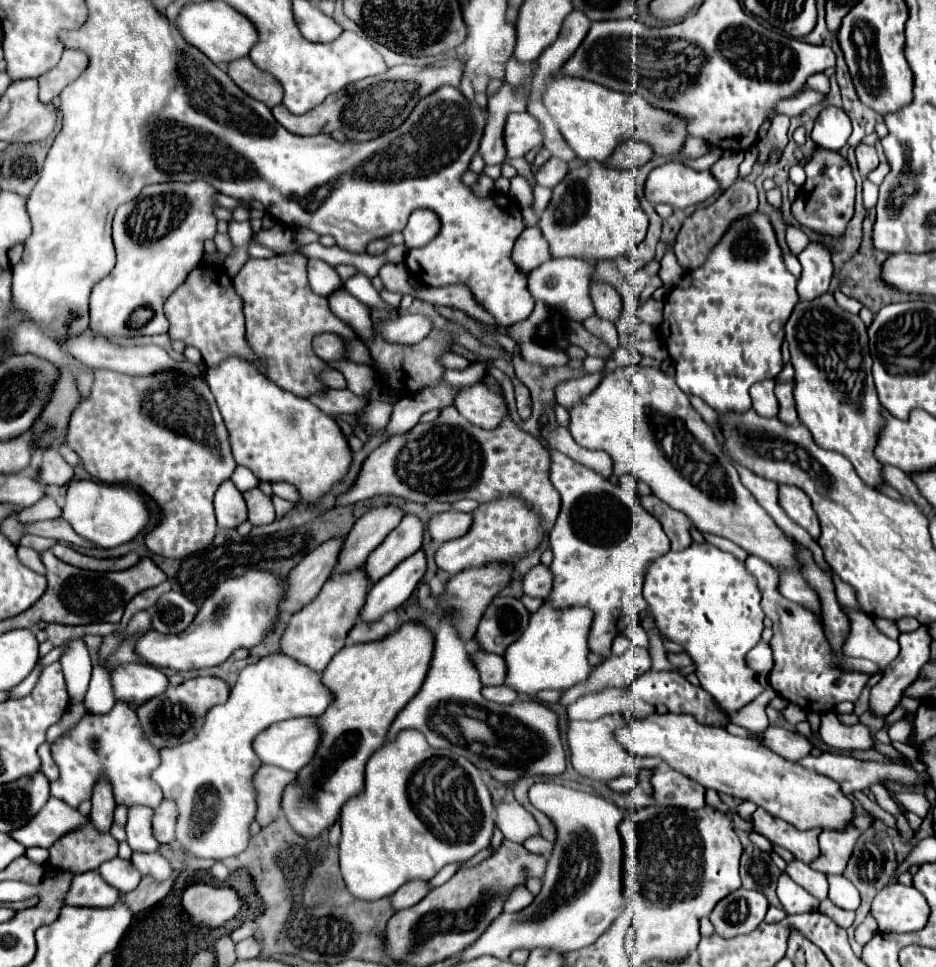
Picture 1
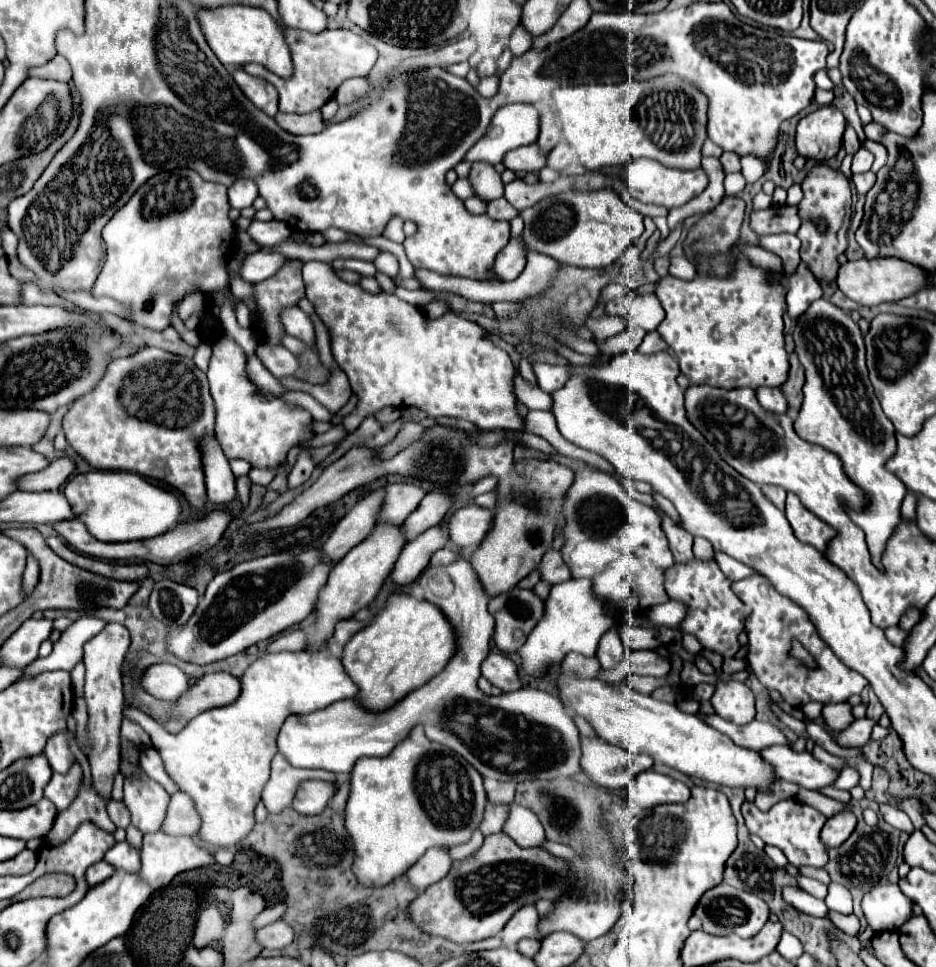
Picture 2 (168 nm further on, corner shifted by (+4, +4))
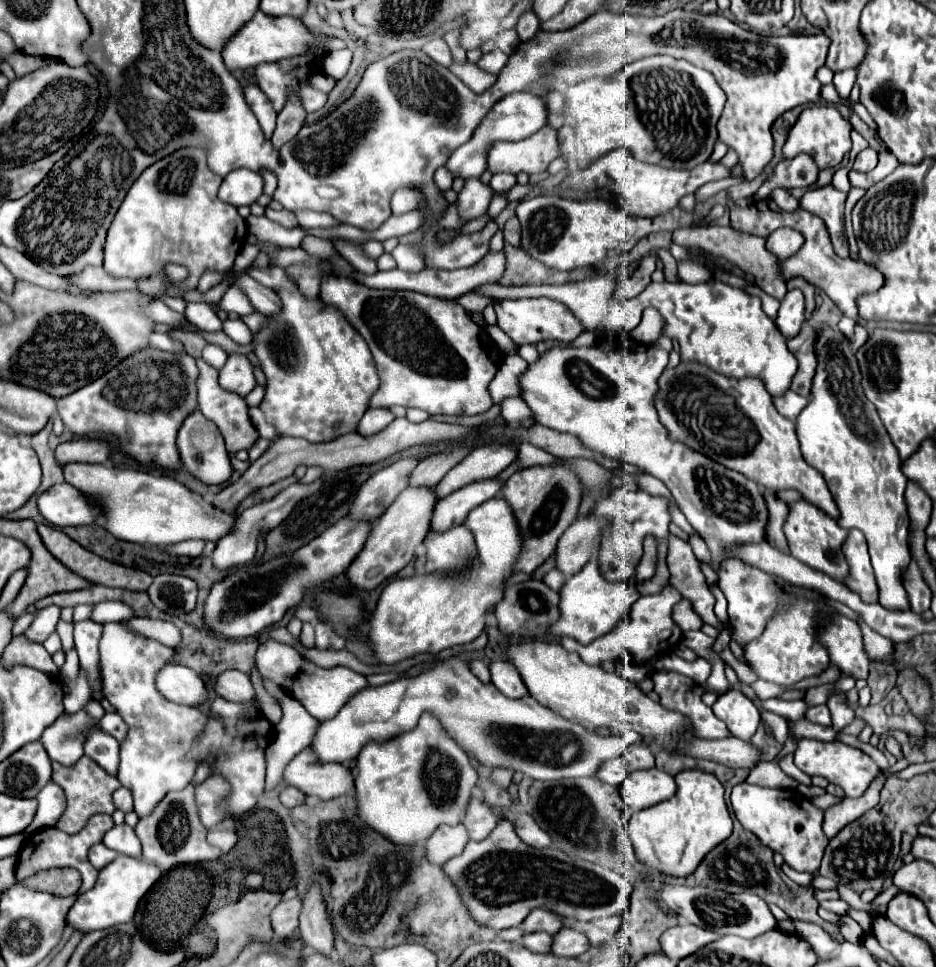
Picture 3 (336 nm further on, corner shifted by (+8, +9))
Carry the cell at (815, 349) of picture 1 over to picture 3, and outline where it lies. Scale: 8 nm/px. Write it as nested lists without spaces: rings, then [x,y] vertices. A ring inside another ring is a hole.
[[[825,326],[817,340],[817,374],[813,378],[811,402],[797,418],[797,436],[803,458],[827,480],[833,500],[841,512],[837,524],[845,530],[857,528],[865,534],[871,564],[879,586],[879,604],[893,612],[911,610],[901,582],[909,556],[909,514],[905,504],[907,476],[901,472],[899,454],[889,440],[875,406],[865,398],[861,372],[851,354],[849,340],[835,328]]]

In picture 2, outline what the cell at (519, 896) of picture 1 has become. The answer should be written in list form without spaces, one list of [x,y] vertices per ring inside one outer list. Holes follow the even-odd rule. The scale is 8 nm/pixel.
[[[523,905],[523,909],[517,909],[513,913],[511,921],[507,921],[507,925],[501,931],[503,945],[509,947],[509,949],[515,949],[517,941],[523,939],[523,937],[539,939],[537,921],[539,921],[539,915],[535,911],[535,905]]]

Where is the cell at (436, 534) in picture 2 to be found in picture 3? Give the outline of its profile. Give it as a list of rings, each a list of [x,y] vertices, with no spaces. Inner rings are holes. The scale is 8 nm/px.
[[[487,478],[487,480],[467,484],[455,492],[451,492],[449,496],[441,498],[433,512],[431,530],[437,530],[437,528],[447,530],[451,526],[461,524],[473,508],[477,508],[485,500],[495,498],[499,494],[501,486],[503,486],[503,482],[499,478]]]

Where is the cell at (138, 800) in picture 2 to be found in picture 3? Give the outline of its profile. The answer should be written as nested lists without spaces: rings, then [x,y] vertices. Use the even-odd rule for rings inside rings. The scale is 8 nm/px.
[[[103,624],[103,634],[99,640],[99,674],[103,696],[127,724],[127,736],[121,742],[121,764],[117,778],[133,792],[135,812],[139,818],[151,814],[151,810],[169,790],[181,790],[191,782],[197,762],[185,760],[185,756],[191,750],[193,740],[203,734],[209,718],[197,708],[169,702],[157,690],[157,672],[165,664],[173,662],[175,654],[175,648],[171,650],[157,640],[137,636],[125,624]]]

